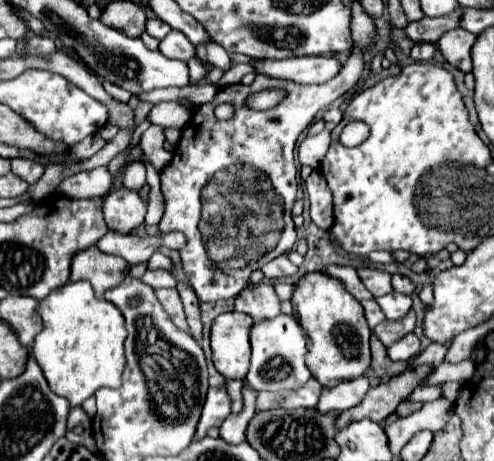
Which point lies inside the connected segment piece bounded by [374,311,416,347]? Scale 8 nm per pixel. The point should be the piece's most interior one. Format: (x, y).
(389, 332)

